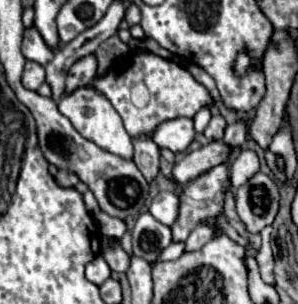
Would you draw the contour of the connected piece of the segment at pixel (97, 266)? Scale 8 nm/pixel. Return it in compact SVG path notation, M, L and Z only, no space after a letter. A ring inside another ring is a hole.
M95 257L91 263L87 263L87 267L85 267L85 277L87 277L91 283L101 285L105 279L111 277L111 269L109 269L109 265L105 263L103 257Z

